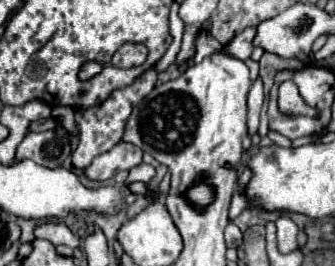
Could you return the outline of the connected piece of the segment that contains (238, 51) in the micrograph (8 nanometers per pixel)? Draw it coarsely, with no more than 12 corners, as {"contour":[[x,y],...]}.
{"contour":[[244,29],[222,51],[246,61],[256,29]]}

